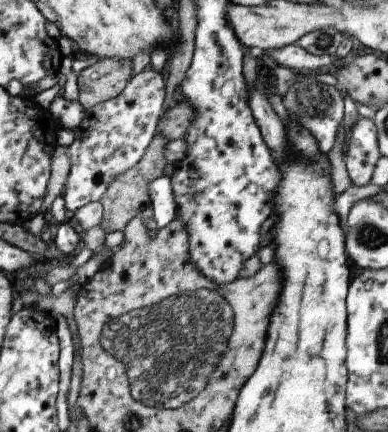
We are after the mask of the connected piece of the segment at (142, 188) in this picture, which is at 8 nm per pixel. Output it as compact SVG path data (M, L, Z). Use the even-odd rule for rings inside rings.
M157 133L139 162L125 173L119 174L109 184L104 196L99 201L104 209L103 219L100 225L106 235L115 231L125 231L129 222L135 218L135 216L141 215L144 209L151 205L148 190L149 184L165 176L164 170L168 163L164 156L164 150L170 141L171 140L166 139L164 135Z

